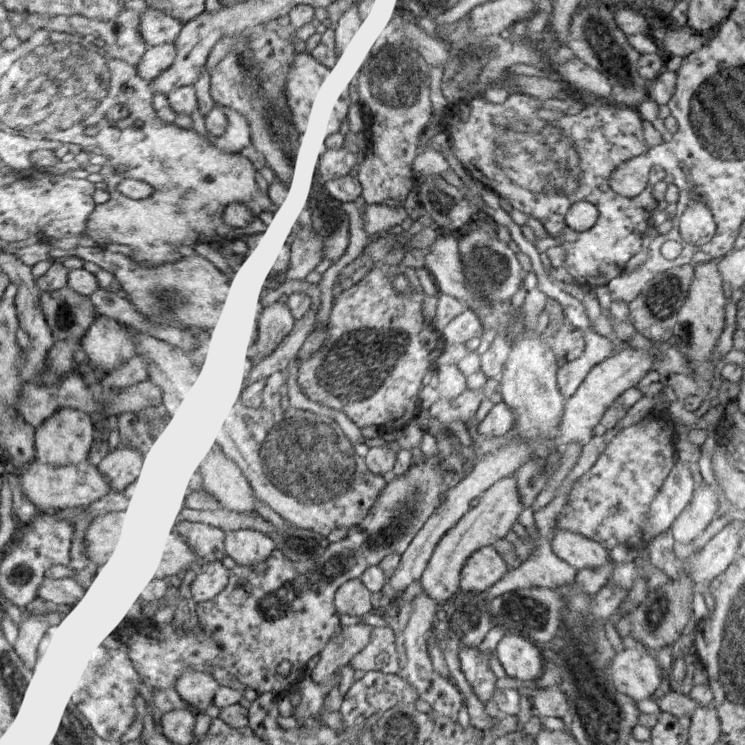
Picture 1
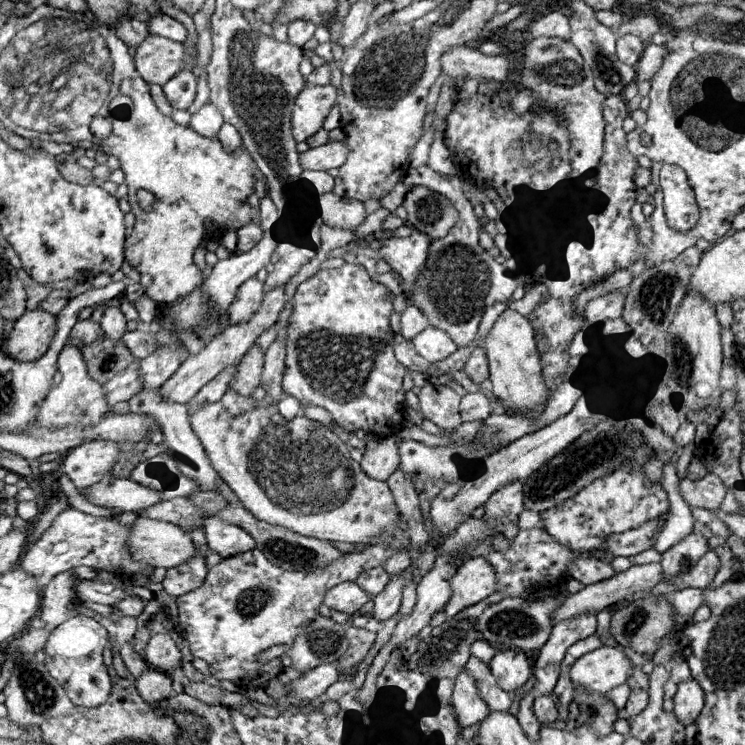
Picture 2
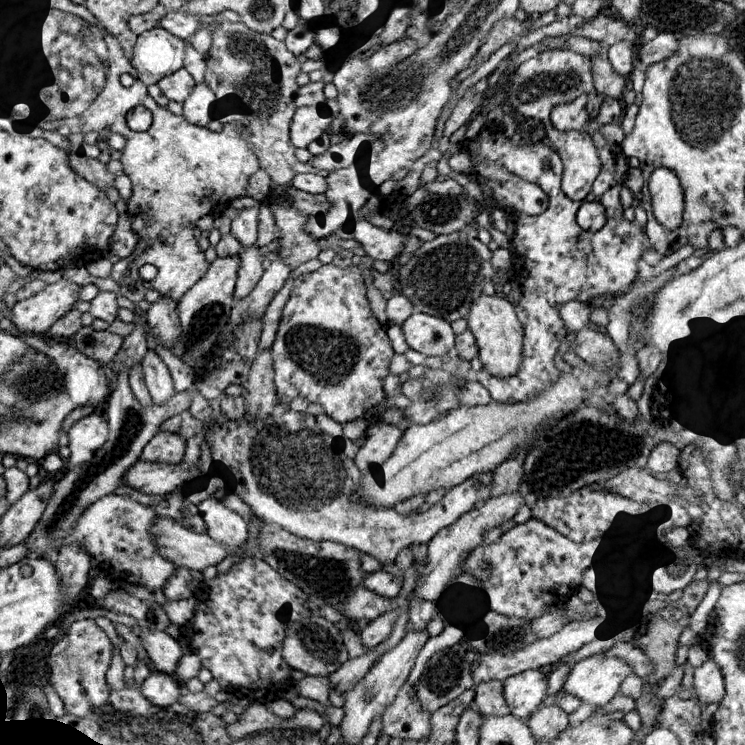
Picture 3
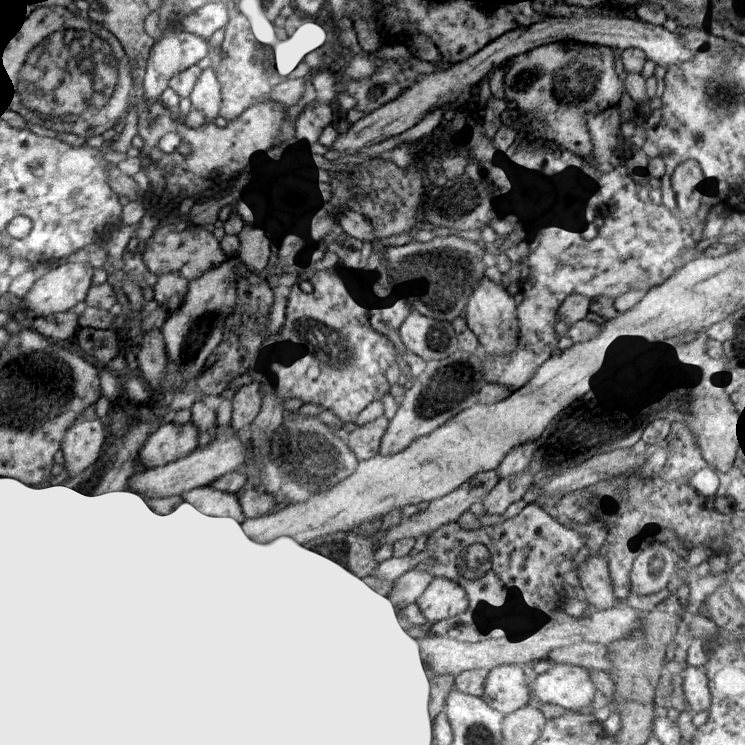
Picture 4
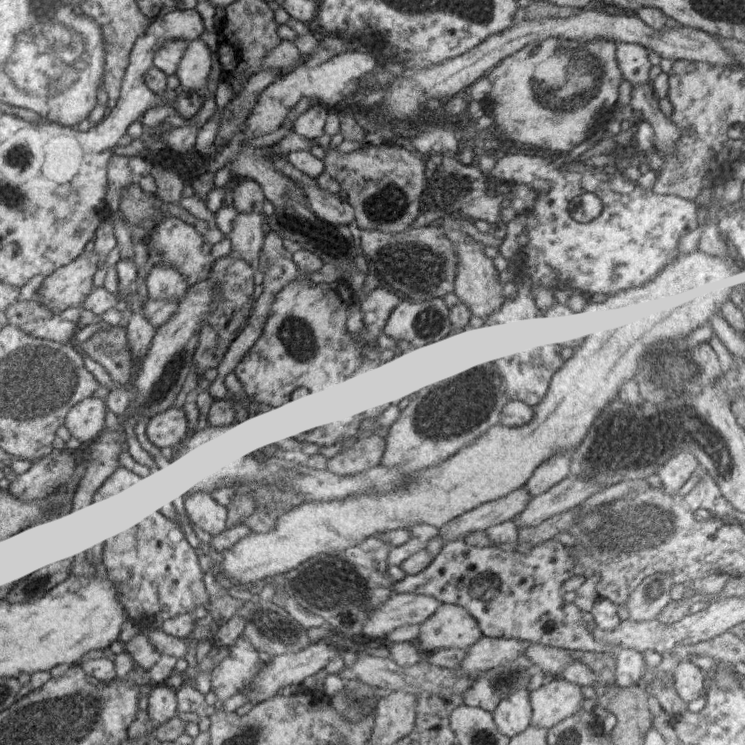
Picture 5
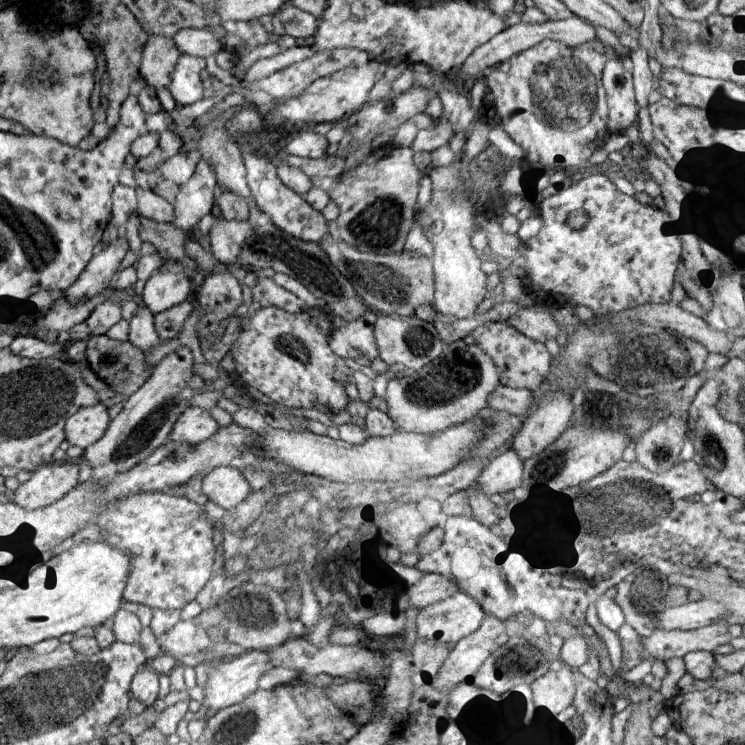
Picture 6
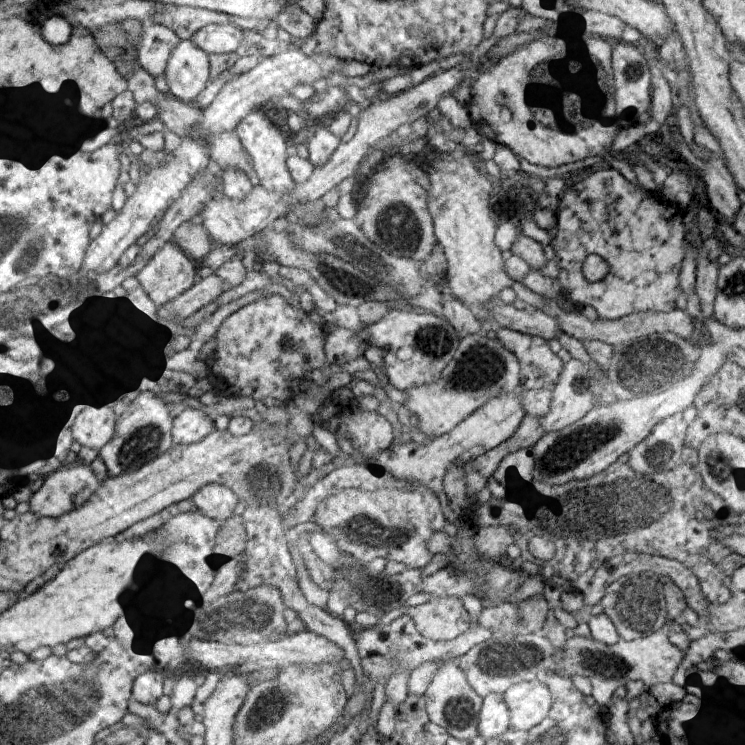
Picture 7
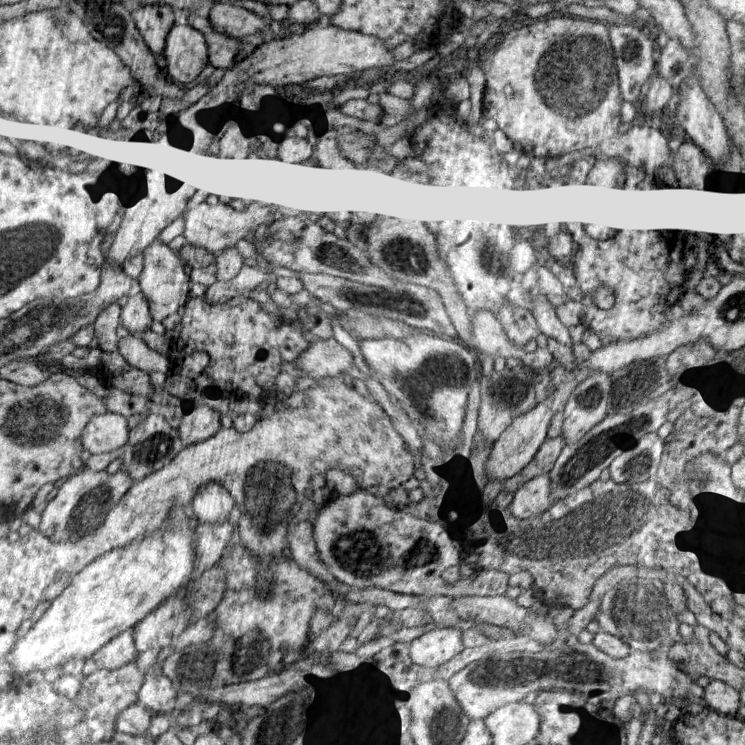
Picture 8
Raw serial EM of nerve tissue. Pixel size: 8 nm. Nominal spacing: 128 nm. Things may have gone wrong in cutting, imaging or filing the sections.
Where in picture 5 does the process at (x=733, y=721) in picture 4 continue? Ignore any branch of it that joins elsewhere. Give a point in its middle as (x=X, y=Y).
(x=727, y=744)

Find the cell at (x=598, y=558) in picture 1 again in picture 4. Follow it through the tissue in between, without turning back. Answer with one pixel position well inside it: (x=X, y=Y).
(x=595, y=575)

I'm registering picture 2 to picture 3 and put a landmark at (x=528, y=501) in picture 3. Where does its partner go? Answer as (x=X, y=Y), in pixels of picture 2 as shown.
(x=531, y=505)

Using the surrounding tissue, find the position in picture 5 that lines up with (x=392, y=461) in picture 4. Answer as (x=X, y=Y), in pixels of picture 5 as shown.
(x=388, y=484)

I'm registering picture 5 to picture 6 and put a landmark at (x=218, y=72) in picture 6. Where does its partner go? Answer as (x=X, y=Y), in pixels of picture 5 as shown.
(x=220, y=51)

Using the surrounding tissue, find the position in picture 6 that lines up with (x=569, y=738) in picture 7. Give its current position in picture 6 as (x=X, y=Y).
(x=582, y=732)

